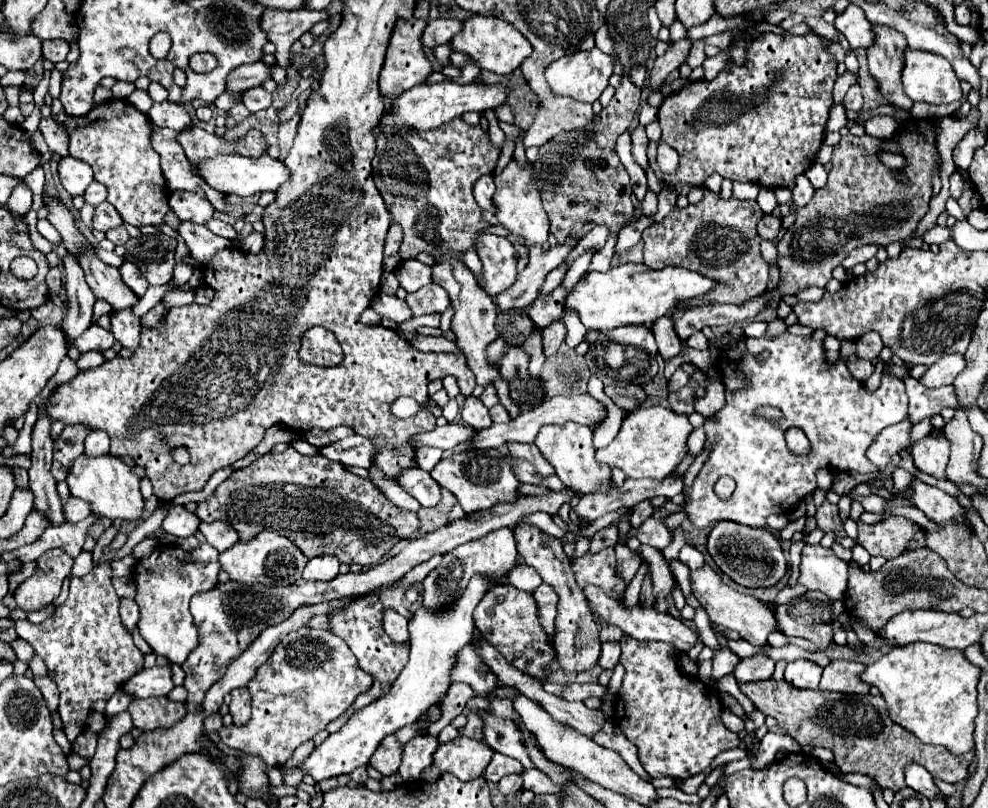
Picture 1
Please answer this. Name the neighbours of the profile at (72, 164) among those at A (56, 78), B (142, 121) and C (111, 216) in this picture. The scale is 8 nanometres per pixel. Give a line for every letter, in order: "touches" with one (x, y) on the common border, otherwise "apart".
A: apart
B: touches (85, 162)
C: apart

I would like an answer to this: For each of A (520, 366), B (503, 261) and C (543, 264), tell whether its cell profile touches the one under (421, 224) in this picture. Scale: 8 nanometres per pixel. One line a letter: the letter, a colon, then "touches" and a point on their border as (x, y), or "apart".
A: touches (501, 375)
B: touches (480, 289)
C: touches (495, 303)

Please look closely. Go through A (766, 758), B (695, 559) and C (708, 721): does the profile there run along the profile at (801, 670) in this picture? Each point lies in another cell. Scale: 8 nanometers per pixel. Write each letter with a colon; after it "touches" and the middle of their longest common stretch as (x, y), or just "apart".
A: apart
B: apart
C: apart

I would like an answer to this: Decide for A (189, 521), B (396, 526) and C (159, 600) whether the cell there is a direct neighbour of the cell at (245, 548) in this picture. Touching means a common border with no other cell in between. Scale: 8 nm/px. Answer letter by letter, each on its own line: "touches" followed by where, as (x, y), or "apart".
A: apart
B: touches (279, 534)
C: touches (218, 560)

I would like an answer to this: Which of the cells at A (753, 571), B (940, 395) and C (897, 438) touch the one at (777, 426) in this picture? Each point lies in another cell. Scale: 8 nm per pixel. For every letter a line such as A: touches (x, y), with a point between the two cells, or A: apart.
A: touches (745, 524)
B: touches (907, 396)
C: touches (873, 441)

